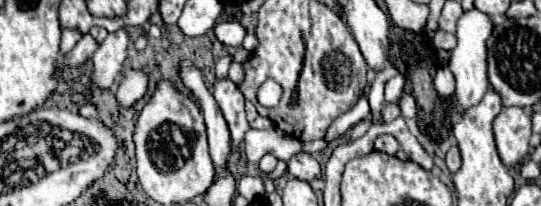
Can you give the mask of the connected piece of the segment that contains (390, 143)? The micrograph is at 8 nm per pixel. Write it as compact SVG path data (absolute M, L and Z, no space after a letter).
M378 135L376 137L376 141L374 141L374 149L378 149L378 151L386 151L388 155L396 155L396 151L400 149L400 145L398 145L398 141L392 137L392 135Z

